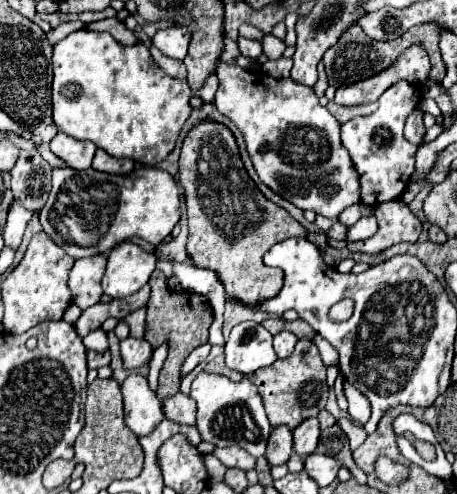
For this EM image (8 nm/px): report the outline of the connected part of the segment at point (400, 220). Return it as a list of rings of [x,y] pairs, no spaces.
[[[386,202],[374,208],[378,216],[378,232],[368,240],[350,242],[346,248],[350,252],[376,254],[398,242],[416,242],[422,230],[420,220],[408,210],[404,202]]]

